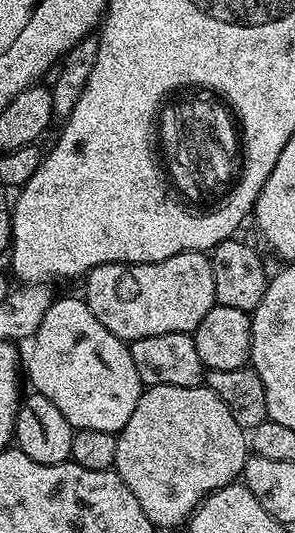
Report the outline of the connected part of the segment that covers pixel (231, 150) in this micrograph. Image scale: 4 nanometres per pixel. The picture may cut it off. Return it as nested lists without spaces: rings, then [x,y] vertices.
[[[204,97],[208,98],[184,98],[181,102],[169,101],[158,115],[158,150],[162,155],[166,177],[174,187],[175,193],[192,204],[199,203],[199,198],[208,198],[211,194],[219,195],[227,191],[230,183],[237,177],[238,159],[242,154],[242,138],[238,133],[237,119],[231,109],[219,97]]]

